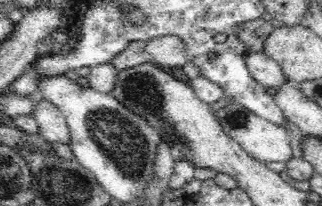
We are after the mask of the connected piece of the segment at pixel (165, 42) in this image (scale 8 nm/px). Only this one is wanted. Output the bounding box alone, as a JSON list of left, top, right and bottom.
[145,37,188,66]

